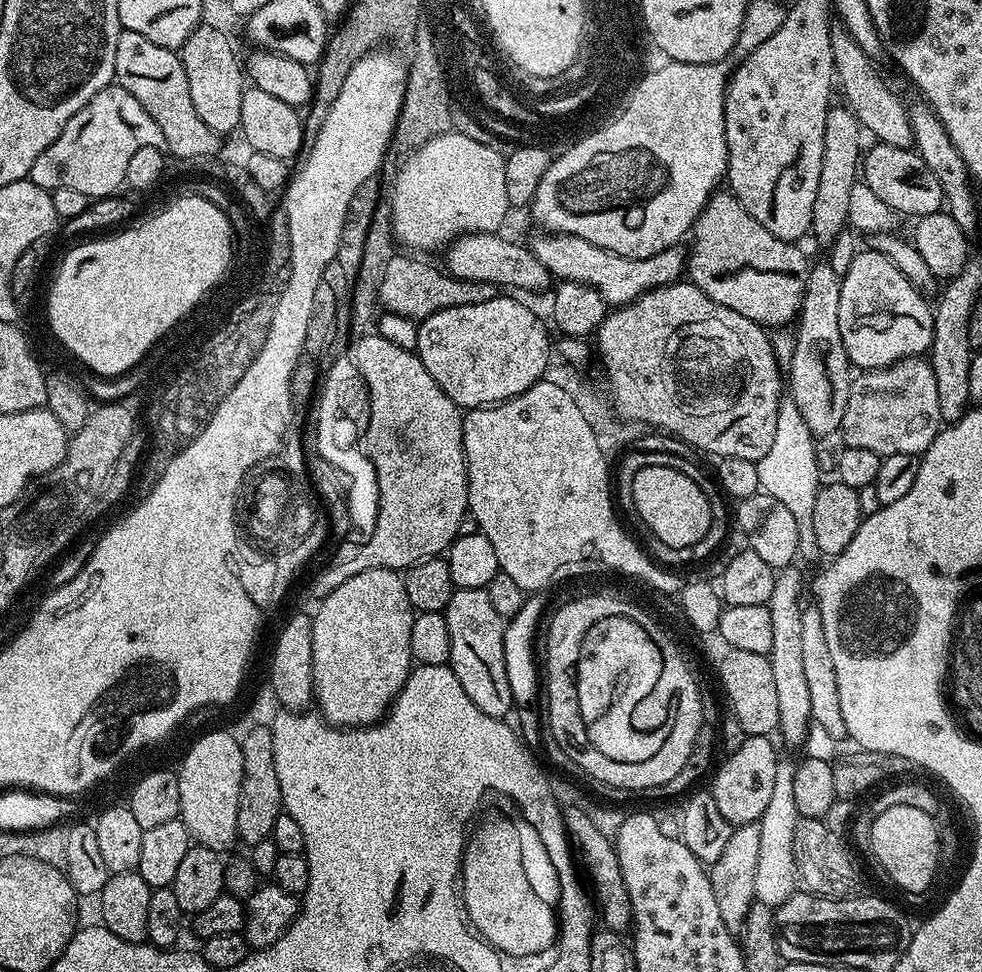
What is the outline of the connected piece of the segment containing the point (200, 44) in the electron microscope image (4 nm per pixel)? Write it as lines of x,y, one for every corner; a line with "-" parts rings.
202,22
186,38
179,48
178,55
186,70
186,78
190,82
190,98
194,98
194,110
198,110
198,118
210,126
210,130
227,134
236,132
242,118
242,98
246,87
246,72
242,60
236,57
232,44
224,32
219,32
214,25

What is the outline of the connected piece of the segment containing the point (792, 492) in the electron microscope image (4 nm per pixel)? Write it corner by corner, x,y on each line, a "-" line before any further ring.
793,402
781,403
774,446
770,446
770,454
756,461
756,469
761,489
788,506
794,518
805,522
810,514
814,514
814,502
822,487
822,475
816,461
816,440

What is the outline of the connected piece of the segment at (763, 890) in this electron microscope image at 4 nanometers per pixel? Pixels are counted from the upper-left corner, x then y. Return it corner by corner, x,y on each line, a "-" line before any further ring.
777,767
774,778
774,794
770,806
766,806
764,815
758,823
762,832
762,847
758,849
758,878
756,879
756,899
762,904
779,906
786,903
797,891
796,859
794,858
794,830
796,823
802,819
798,806
794,806
793,769

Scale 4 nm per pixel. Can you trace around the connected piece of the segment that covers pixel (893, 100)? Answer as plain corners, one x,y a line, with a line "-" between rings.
843,26
832,29
832,53
836,63
835,83
844,91
843,103
855,113
857,121
867,135
875,138
886,146
912,148
913,136
910,128
910,119
904,109
904,101
899,95
891,92
885,73
876,69
871,55
855,41

